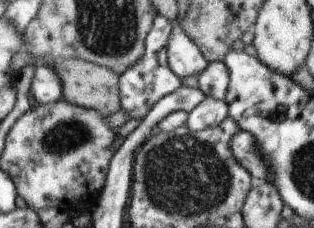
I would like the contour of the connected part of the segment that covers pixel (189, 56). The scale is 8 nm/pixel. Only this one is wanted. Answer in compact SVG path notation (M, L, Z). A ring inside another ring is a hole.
M173 23L167 39L167 63L179 79L199 75L207 67L207 59L201 55L197 43L193 43L189 35L185 35L179 23Z

